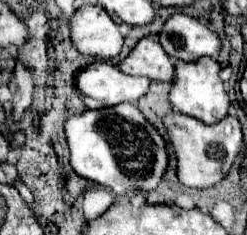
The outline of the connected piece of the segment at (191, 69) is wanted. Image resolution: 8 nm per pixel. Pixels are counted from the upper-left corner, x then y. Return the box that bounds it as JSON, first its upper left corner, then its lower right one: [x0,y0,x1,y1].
[170,57,230,123]

